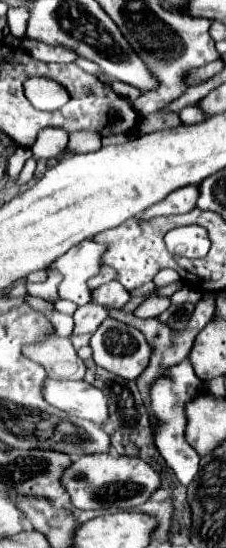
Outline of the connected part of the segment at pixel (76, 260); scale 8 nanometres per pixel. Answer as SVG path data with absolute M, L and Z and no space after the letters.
M86 239L74 245L66 255L56 259L48 269L62 275L58 285L60 299L70 299L76 305L86 305L90 301L88 279L98 275L102 267L102 255L106 253L106 245L100 245L92 239Z

